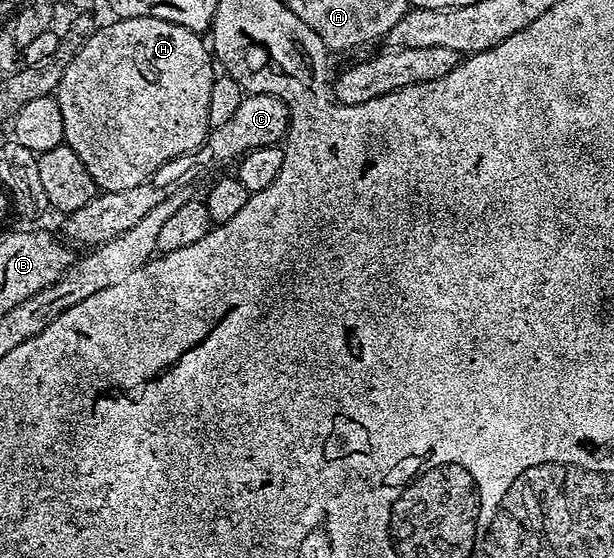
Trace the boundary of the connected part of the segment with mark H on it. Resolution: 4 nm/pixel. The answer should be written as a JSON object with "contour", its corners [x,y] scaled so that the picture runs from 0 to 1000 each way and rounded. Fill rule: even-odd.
{"contour":[[[215,30],[213,34],[187,32],[186,41],[174,48],[161,47],[150,66],[117,102],[117,116],[104,124],[104,138],[98,145],[91,176],[98,188],[98,203],[104,208],[104,253],[137,289],[143,310],[150,310],[150,324],[156,324],[161,344],[171,342],[220,342],[226,341],[231,326],[244,324],[256,305],[269,290],[282,283],[295,285],[322,271],[344,235],[339,217],[339,179],[345,168],[345,145],[352,133],[352,113],[345,104],[344,86],[324,57],[300,52],[300,45],[280,45],[280,38],[261,38],[254,30]]]}

